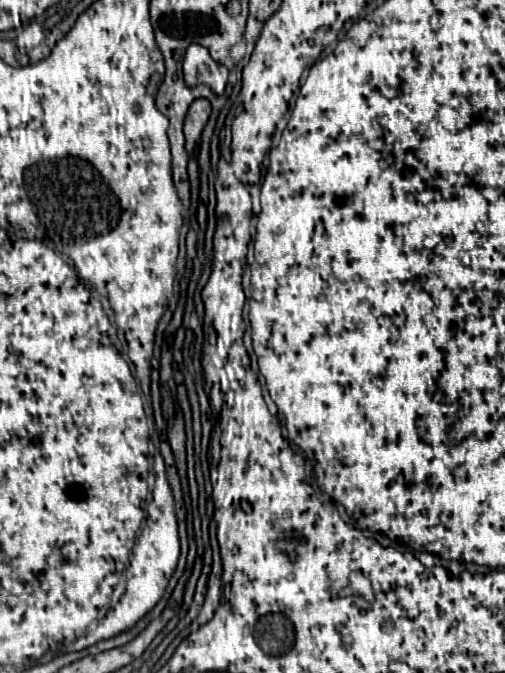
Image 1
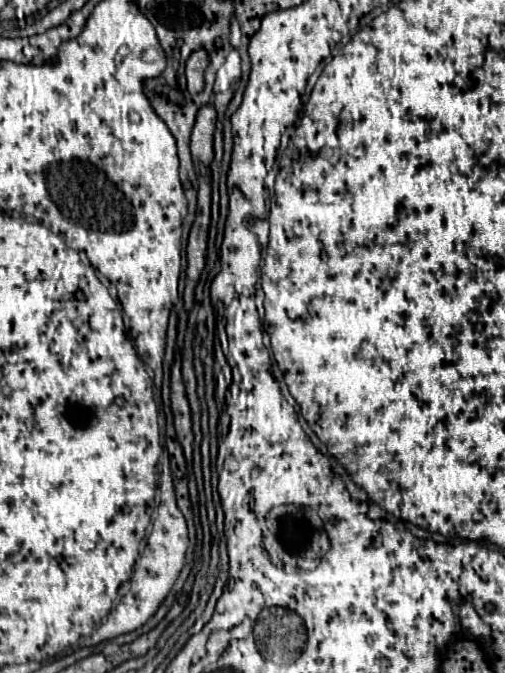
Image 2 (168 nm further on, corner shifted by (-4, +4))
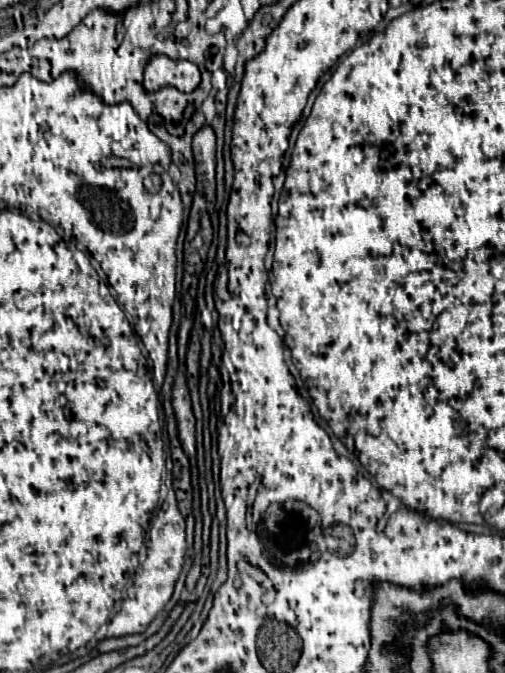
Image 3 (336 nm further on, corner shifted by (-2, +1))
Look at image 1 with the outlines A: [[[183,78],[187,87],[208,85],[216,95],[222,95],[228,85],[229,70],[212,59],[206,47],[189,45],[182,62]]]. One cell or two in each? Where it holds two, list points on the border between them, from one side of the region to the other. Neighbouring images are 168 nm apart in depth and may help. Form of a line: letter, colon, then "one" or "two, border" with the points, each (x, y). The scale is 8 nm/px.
A: one

